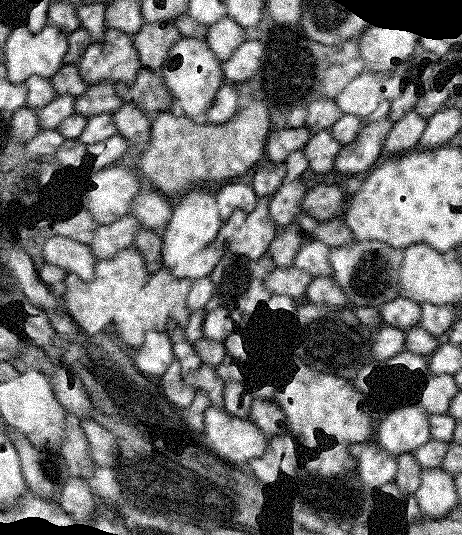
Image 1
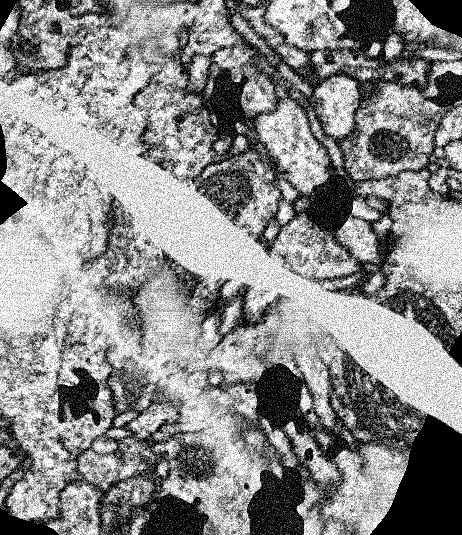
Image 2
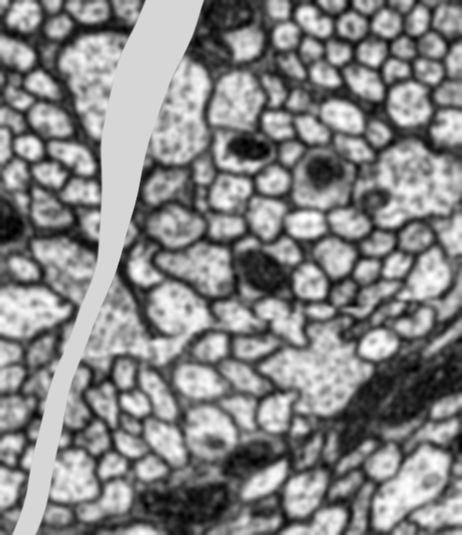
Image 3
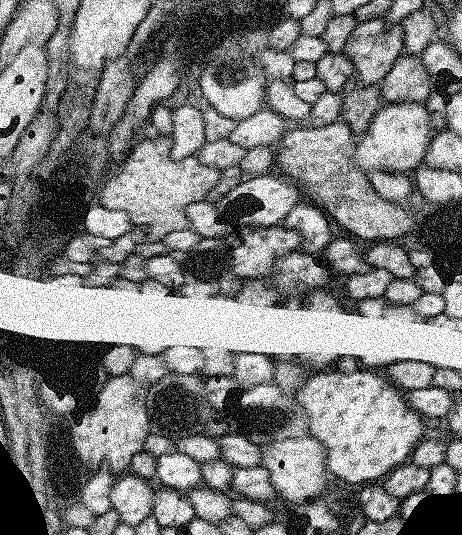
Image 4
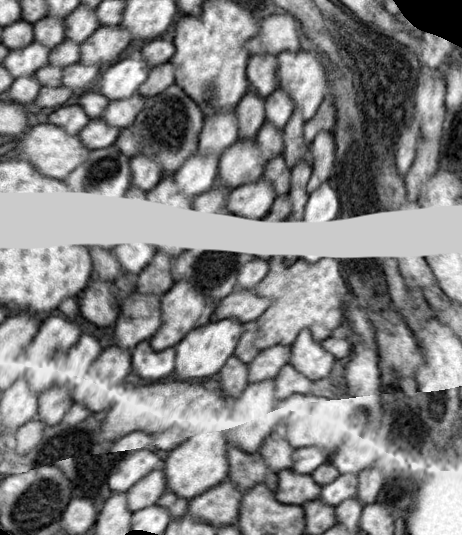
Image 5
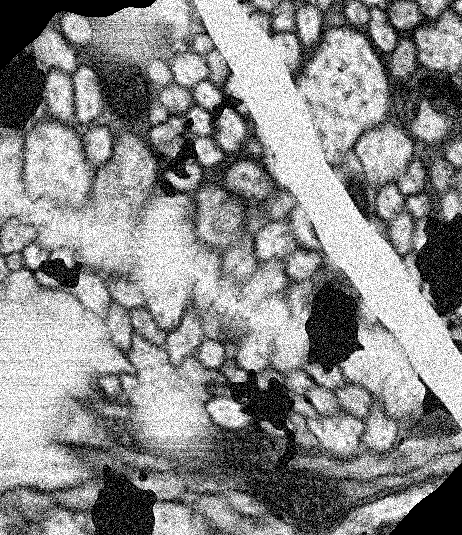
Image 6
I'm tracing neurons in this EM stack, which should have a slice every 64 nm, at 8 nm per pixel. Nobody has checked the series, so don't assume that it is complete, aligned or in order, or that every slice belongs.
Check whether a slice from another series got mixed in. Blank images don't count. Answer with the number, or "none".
2

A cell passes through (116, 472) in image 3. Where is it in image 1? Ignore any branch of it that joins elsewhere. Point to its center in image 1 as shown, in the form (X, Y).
(40, 91)

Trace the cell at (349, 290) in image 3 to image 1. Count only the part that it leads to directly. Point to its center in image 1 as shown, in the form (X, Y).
(213, 352)

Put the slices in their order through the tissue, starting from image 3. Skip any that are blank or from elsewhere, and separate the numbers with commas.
3, 6, 5, 4, 1

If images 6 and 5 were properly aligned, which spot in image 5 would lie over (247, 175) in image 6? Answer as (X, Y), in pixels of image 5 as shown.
(96, 304)

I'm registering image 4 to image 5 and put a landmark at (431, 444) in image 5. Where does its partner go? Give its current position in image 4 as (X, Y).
(194, 3)

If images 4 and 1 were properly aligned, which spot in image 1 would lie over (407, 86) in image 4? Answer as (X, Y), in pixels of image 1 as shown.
(160, 47)

